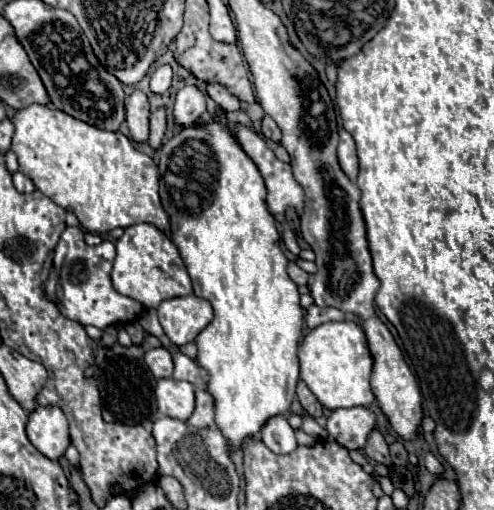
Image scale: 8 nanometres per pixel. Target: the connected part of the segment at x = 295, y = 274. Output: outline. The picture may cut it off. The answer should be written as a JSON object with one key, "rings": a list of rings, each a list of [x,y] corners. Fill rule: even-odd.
{"rings":[[[290,263],[290,265],[288,265],[288,275],[290,275],[290,279],[292,279],[296,285],[306,285],[306,281],[308,281],[308,273],[302,271],[296,263]]]}

